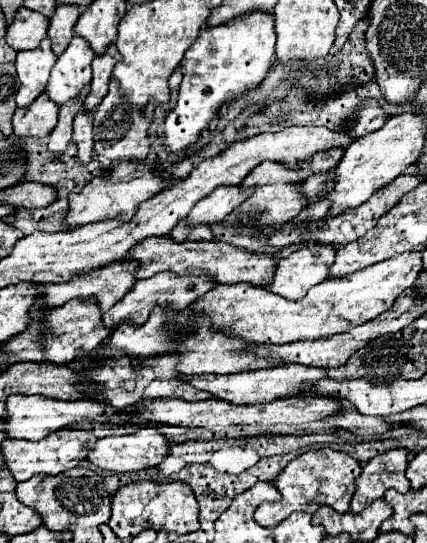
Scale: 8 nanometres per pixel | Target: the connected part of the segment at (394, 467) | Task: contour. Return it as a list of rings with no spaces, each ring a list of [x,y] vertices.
[[[391,449],[367,461],[363,465],[363,473],[357,479],[357,491],[351,499],[351,511],[359,513],[375,499],[381,499],[383,493],[395,487],[399,493],[409,491],[409,481],[405,477],[407,469],[407,451],[405,449]]]

